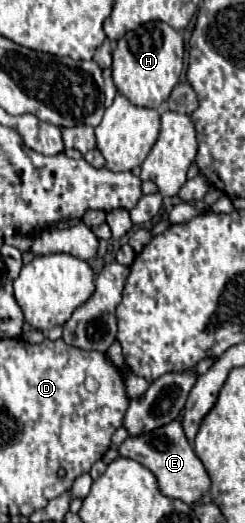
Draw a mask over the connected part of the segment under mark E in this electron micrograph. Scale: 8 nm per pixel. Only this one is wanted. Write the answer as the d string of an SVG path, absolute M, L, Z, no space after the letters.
M177 420L153 430L149 434L141 434L141 438L127 438L119 446L119 454L147 466L157 476L159 490L169 498L183 500L185 504L199 502L201 496L205 492L209 492L209 488L211 488L211 478L209 478L207 470L203 468L201 460L195 456L193 446L189 444L183 426Z

